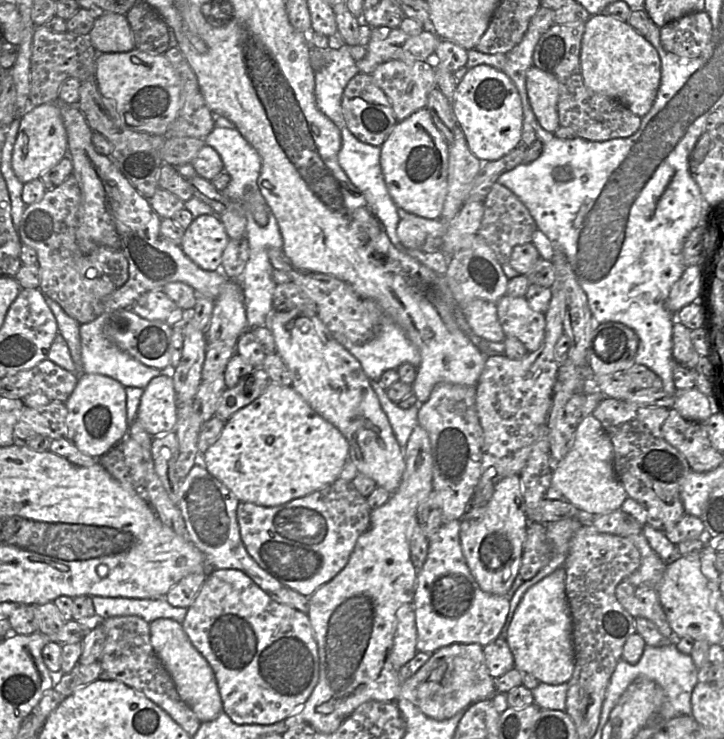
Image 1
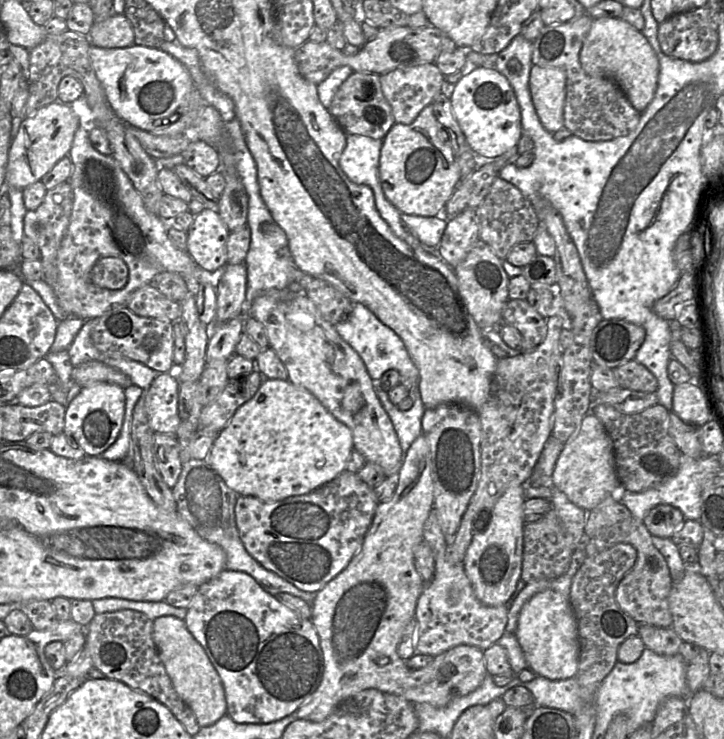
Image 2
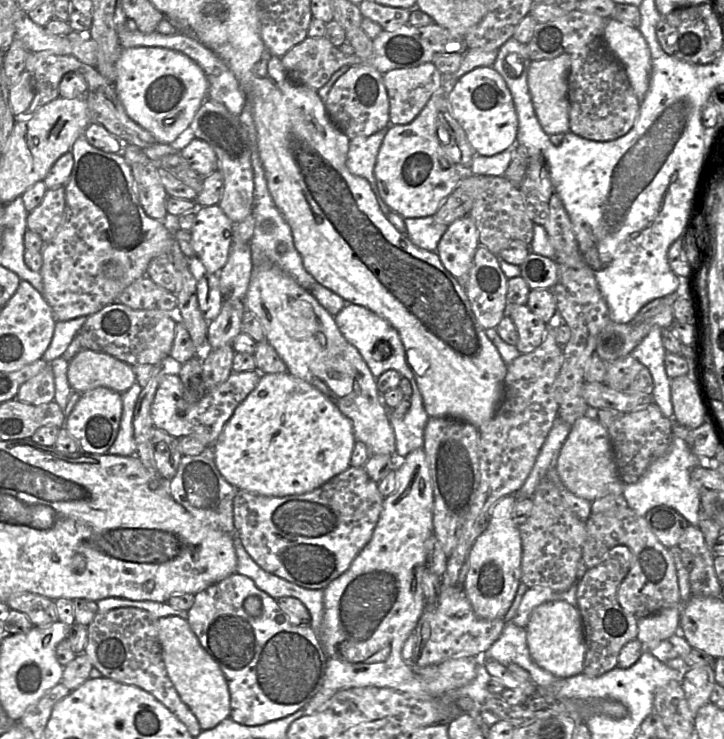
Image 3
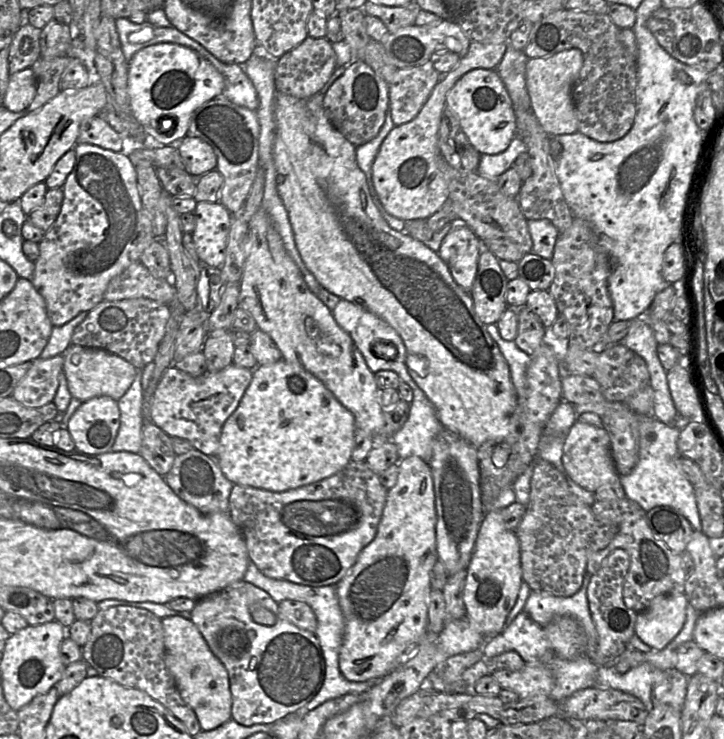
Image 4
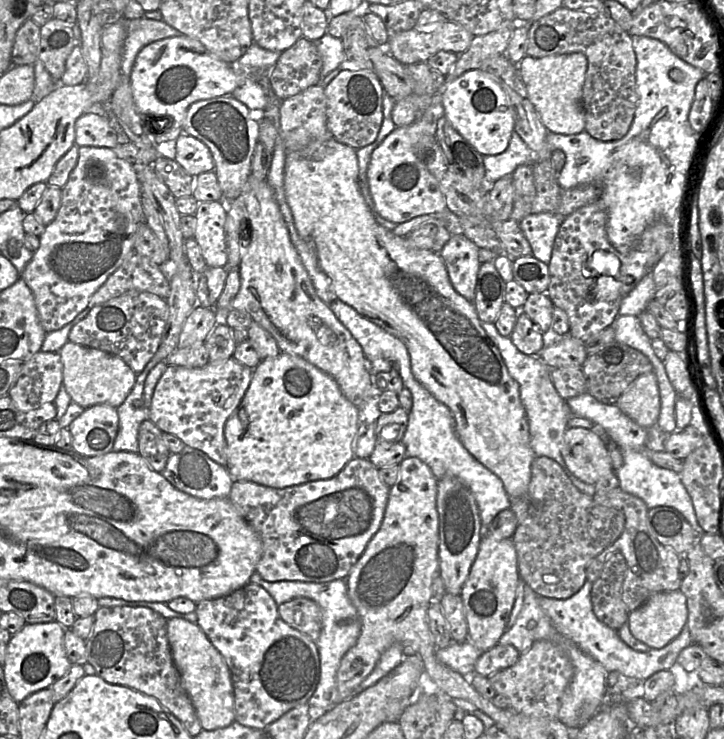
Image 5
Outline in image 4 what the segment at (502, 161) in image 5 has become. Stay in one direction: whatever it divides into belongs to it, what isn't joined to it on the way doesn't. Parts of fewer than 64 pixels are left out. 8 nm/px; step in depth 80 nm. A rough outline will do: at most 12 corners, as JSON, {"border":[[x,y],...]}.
{"border":[[514,136],[505,151],[480,155],[476,173],[497,180],[516,158],[528,152]]}

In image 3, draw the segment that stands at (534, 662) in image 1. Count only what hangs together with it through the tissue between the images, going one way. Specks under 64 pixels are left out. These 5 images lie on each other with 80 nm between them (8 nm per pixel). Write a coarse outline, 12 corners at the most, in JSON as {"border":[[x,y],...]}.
{"border":[[545,602],[525,629],[529,653],[557,678],[583,674],[577,607]]}

